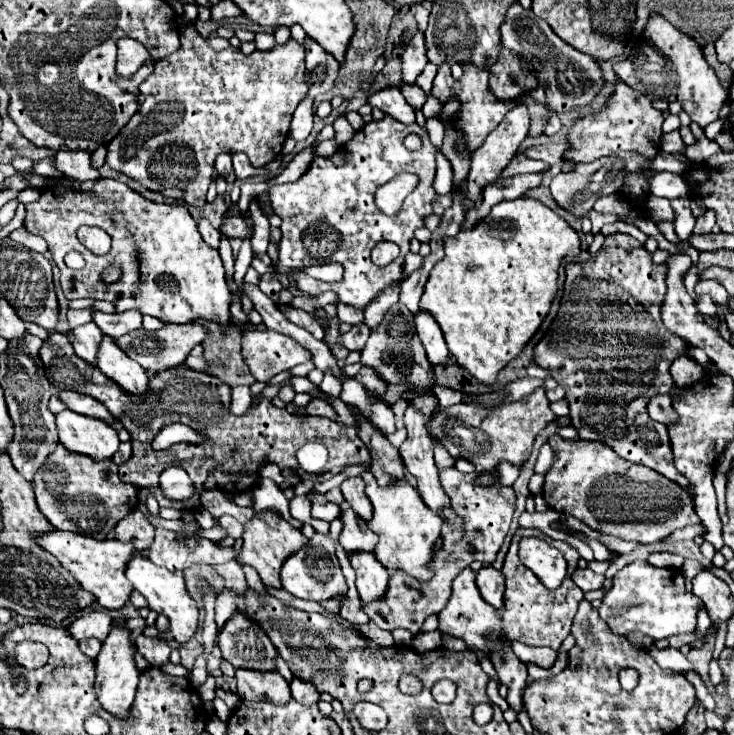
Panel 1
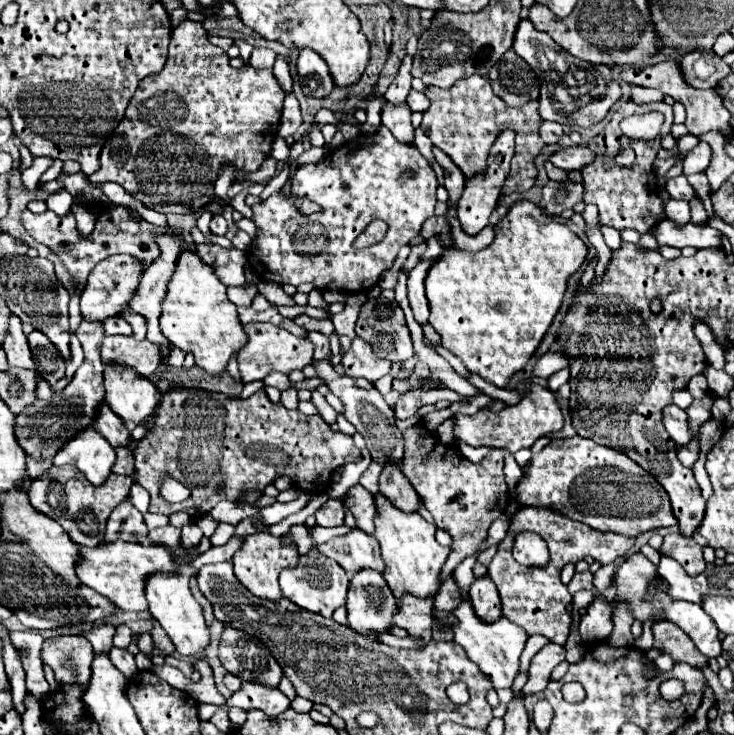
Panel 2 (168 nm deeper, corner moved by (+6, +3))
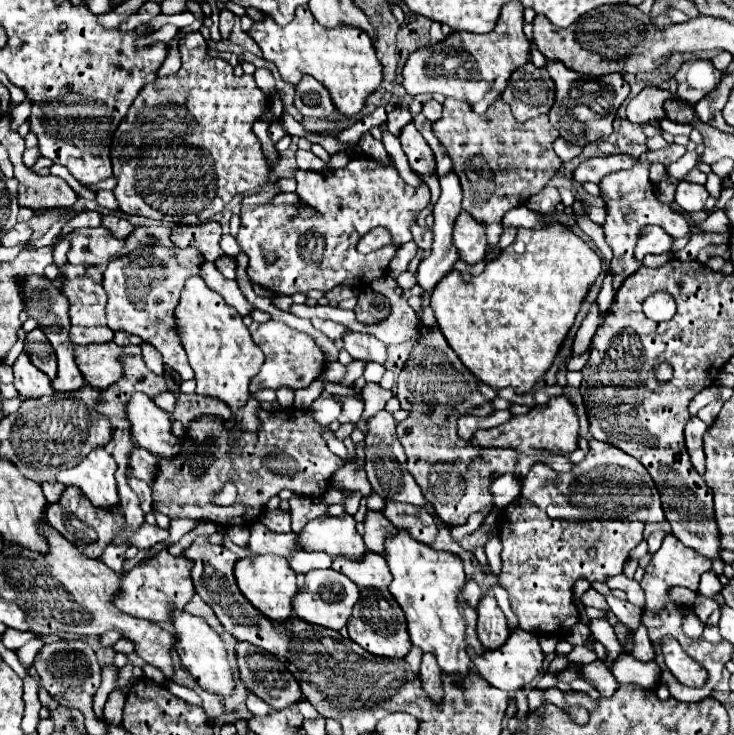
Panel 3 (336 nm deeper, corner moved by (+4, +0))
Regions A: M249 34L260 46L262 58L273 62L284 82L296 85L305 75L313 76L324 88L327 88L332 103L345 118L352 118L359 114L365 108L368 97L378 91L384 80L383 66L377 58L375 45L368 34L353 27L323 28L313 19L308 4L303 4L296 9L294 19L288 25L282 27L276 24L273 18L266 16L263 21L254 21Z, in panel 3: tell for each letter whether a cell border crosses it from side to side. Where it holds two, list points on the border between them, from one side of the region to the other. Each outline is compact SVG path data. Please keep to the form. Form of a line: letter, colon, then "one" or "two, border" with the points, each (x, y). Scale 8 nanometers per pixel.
A: one

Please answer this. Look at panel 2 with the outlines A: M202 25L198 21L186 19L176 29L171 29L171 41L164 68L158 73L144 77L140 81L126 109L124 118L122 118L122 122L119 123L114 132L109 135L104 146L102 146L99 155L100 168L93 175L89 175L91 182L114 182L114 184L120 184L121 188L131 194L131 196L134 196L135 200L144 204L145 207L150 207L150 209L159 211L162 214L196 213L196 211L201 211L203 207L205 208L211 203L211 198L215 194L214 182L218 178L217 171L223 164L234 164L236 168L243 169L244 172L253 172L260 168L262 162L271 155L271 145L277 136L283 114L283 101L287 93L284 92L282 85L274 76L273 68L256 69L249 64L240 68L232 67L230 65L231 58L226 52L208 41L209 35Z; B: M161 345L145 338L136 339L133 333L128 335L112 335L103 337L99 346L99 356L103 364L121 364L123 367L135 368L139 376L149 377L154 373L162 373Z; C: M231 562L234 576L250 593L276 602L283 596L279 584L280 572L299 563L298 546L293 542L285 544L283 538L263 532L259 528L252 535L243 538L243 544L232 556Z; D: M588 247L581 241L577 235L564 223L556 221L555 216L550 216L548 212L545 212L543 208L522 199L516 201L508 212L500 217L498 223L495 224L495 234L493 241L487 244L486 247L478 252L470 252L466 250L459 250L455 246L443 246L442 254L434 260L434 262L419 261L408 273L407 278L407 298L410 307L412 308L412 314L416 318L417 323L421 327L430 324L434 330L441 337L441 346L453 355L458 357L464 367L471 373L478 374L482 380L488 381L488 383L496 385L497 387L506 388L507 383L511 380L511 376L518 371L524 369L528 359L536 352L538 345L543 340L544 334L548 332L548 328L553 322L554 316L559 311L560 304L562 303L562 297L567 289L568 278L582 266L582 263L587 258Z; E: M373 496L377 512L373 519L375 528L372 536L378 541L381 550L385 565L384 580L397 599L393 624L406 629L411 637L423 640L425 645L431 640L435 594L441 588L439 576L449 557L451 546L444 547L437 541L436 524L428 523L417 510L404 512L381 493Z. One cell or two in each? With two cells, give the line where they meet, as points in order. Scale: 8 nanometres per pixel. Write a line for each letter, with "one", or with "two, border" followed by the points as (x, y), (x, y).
A: one
B: one
C: one
D: two, border (432, 263), (427, 269), (424, 278), (424, 293), (429, 309), (429, 323)
E: two, border (434, 596), (418, 597), (403, 594), (397, 600)

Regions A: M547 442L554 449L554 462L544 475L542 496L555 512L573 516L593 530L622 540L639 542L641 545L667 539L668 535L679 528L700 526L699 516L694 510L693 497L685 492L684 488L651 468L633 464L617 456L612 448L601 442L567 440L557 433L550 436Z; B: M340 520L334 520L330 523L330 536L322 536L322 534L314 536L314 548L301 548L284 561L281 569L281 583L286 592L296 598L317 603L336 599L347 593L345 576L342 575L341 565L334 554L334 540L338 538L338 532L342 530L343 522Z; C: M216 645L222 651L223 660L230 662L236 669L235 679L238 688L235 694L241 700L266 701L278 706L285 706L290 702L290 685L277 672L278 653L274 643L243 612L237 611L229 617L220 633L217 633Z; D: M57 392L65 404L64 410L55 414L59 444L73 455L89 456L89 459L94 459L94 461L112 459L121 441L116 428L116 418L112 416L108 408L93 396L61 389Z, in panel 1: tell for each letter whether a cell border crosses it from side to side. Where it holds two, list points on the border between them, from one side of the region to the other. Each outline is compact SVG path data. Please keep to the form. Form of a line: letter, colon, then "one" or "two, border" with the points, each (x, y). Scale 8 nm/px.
A: one
B: one
C: two, border (236, 669), (245, 668), (262, 672), (276, 671)
D: two, border (65, 407), (79, 414), (97, 418), (115, 426)

